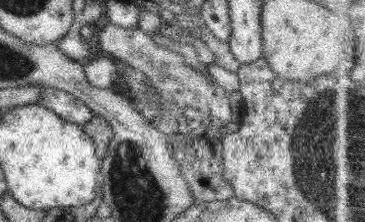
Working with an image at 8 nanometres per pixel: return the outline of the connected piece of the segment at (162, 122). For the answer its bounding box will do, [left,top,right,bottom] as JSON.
[96,17,234,201]

